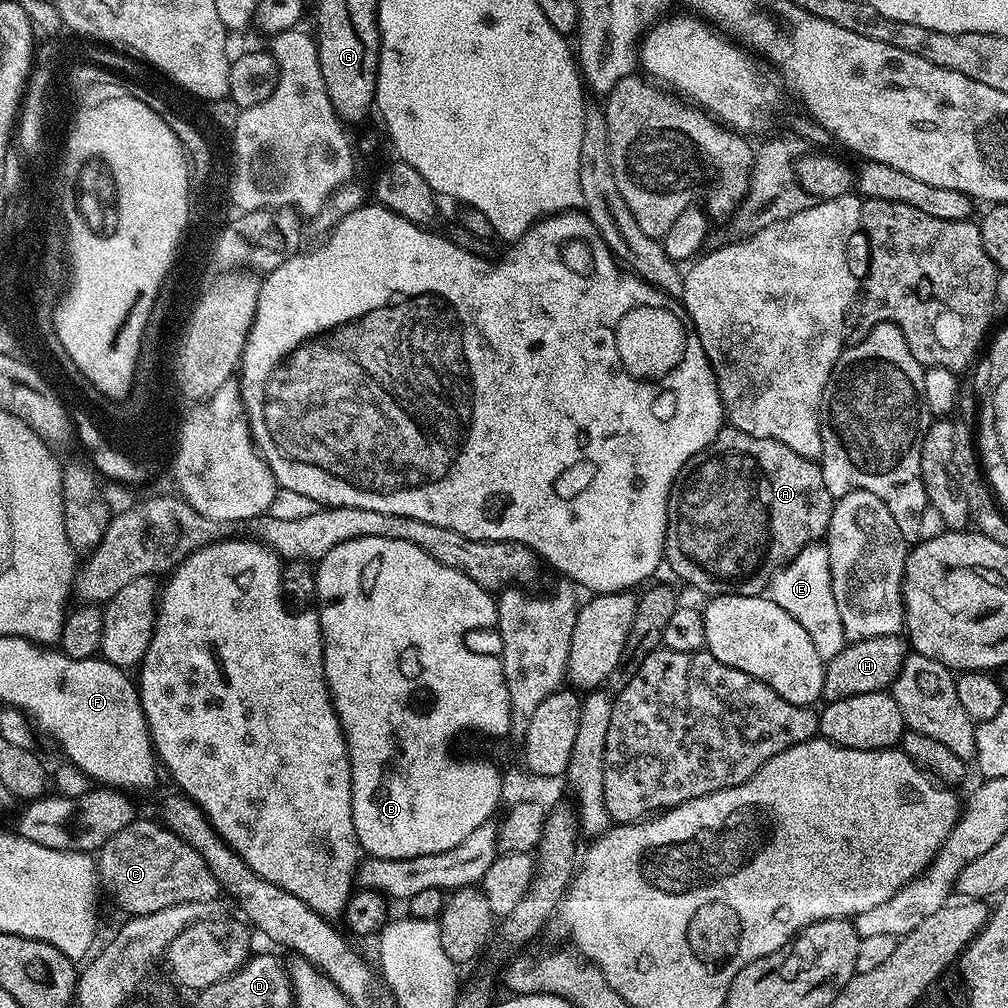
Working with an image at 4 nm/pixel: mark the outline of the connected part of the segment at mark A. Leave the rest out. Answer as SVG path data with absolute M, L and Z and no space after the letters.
M725 426L711 444L687 465L668 498L668 529L664 560L692 588L707 594L758 596L772 583L772 575L808 544L827 533L834 497L822 482L819 465L794 454L770 438L754 438Z

